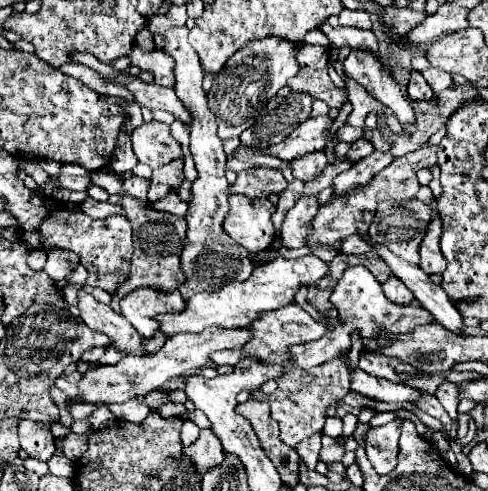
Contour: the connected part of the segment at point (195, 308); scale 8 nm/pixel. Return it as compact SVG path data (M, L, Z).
M314 255L294 259L294 261L276 259L268 265L256 267L248 281L242 281L242 283L232 281L214 293L204 293L204 291L196 293L192 299L188 299L186 309L180 313L156 315L156 321L160 323L158 331L170 337L176 333L200 333L208 327L226 327L226 329L246 327L252 323L252 319L258 317L258 313L280 309L294 303L294 295L300 289L300 285L312 285L326 273L328 273L326 263Z

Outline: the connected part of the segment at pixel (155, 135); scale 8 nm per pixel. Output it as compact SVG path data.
M150 121L132 131L132 149L140 163L150 165L152 169L162 167L174 159L182 157L180 143L170 137L170 127L166 123Z

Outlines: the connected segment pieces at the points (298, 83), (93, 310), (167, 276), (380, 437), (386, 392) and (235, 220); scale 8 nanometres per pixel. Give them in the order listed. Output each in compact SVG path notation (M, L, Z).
M304 45L298 53L300 73L288 81L292 93L306 93L312 99L324 101L332 109L342 109L348 101L348 91L336 87L326 71L330 49L322 45Z
M78 287L78 309L80 309L80 319L92 331L108 335L112 343L124 349L128 355L146 355L142 351L142 337L128 323L128 319L116 315L108 305L102 305L92 295L80 291L80 287Z
M93 172L91 181L105 189L108 194L118 193L121 195L122 207L126 211L124 215L128 217L128 221L132 223L132 229L134 229L134 255L130 261L130 277L124 279L124 283L120 283L120 291L116 291L116 295L112 295L110 307L116 313L121 314L120 299L138 287L152 287L158 291L174 291L184 281L184 273L180 269L180 251L186 243L186 219L154 211L150 201L142 203L138 199L128 197L122 193L122 181L114 173Z
M396 417L382 427L372 427L366 435L366 455L380 475L388 475L394 469L398 457L400 423L402 417Z
M350 369L350 391L360 393L366 399L378 401L378 403L402 403L402 401L418 401L420 399L420 391L408 385L398 385L386 379L378 379L372 377L368 373L364 373L362 369Z
M230 195L230 213L224 221L224 231L246 247L250 253L260 253L274 241L272 213L276 207L266 199L246 195Z

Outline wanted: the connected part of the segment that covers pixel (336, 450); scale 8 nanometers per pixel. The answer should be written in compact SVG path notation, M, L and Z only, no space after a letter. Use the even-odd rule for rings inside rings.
M332 445L332 447L324 447L320 451L320 457L322 461L340 461L344 457L344 447L342 445Z

